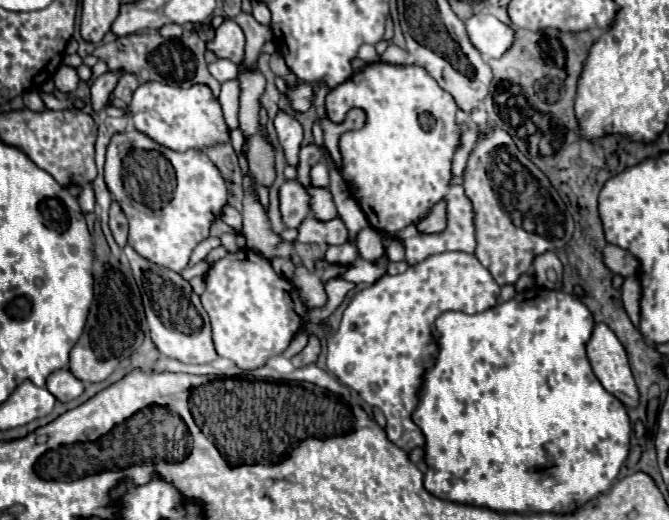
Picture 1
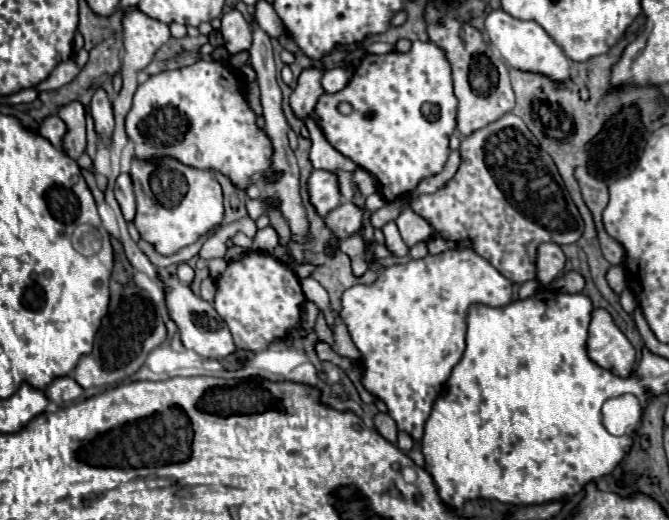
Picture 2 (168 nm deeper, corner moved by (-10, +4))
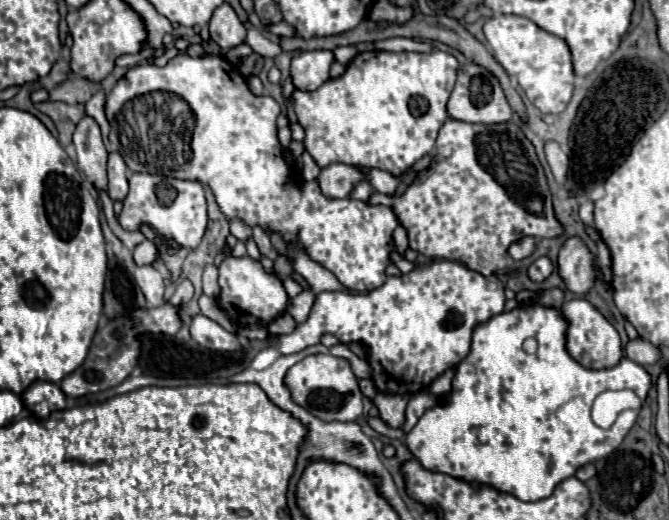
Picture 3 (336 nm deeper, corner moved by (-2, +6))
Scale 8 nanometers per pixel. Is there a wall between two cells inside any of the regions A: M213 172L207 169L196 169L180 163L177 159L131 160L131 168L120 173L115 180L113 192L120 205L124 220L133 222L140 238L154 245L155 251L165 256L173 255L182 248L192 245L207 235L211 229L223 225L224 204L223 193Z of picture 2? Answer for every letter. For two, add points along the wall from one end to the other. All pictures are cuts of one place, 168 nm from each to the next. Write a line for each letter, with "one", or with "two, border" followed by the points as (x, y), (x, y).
A: two, border (128, 171), (132, 181), (136, 206), (133, 221)

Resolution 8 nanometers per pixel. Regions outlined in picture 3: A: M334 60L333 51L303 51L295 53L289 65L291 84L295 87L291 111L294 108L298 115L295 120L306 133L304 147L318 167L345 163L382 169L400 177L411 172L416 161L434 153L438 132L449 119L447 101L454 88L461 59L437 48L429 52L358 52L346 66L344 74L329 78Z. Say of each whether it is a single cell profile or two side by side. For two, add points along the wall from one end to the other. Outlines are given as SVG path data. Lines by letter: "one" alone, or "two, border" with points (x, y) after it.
A: two, border (329, 79), (326, 79), (313, 90), (295, 90)

